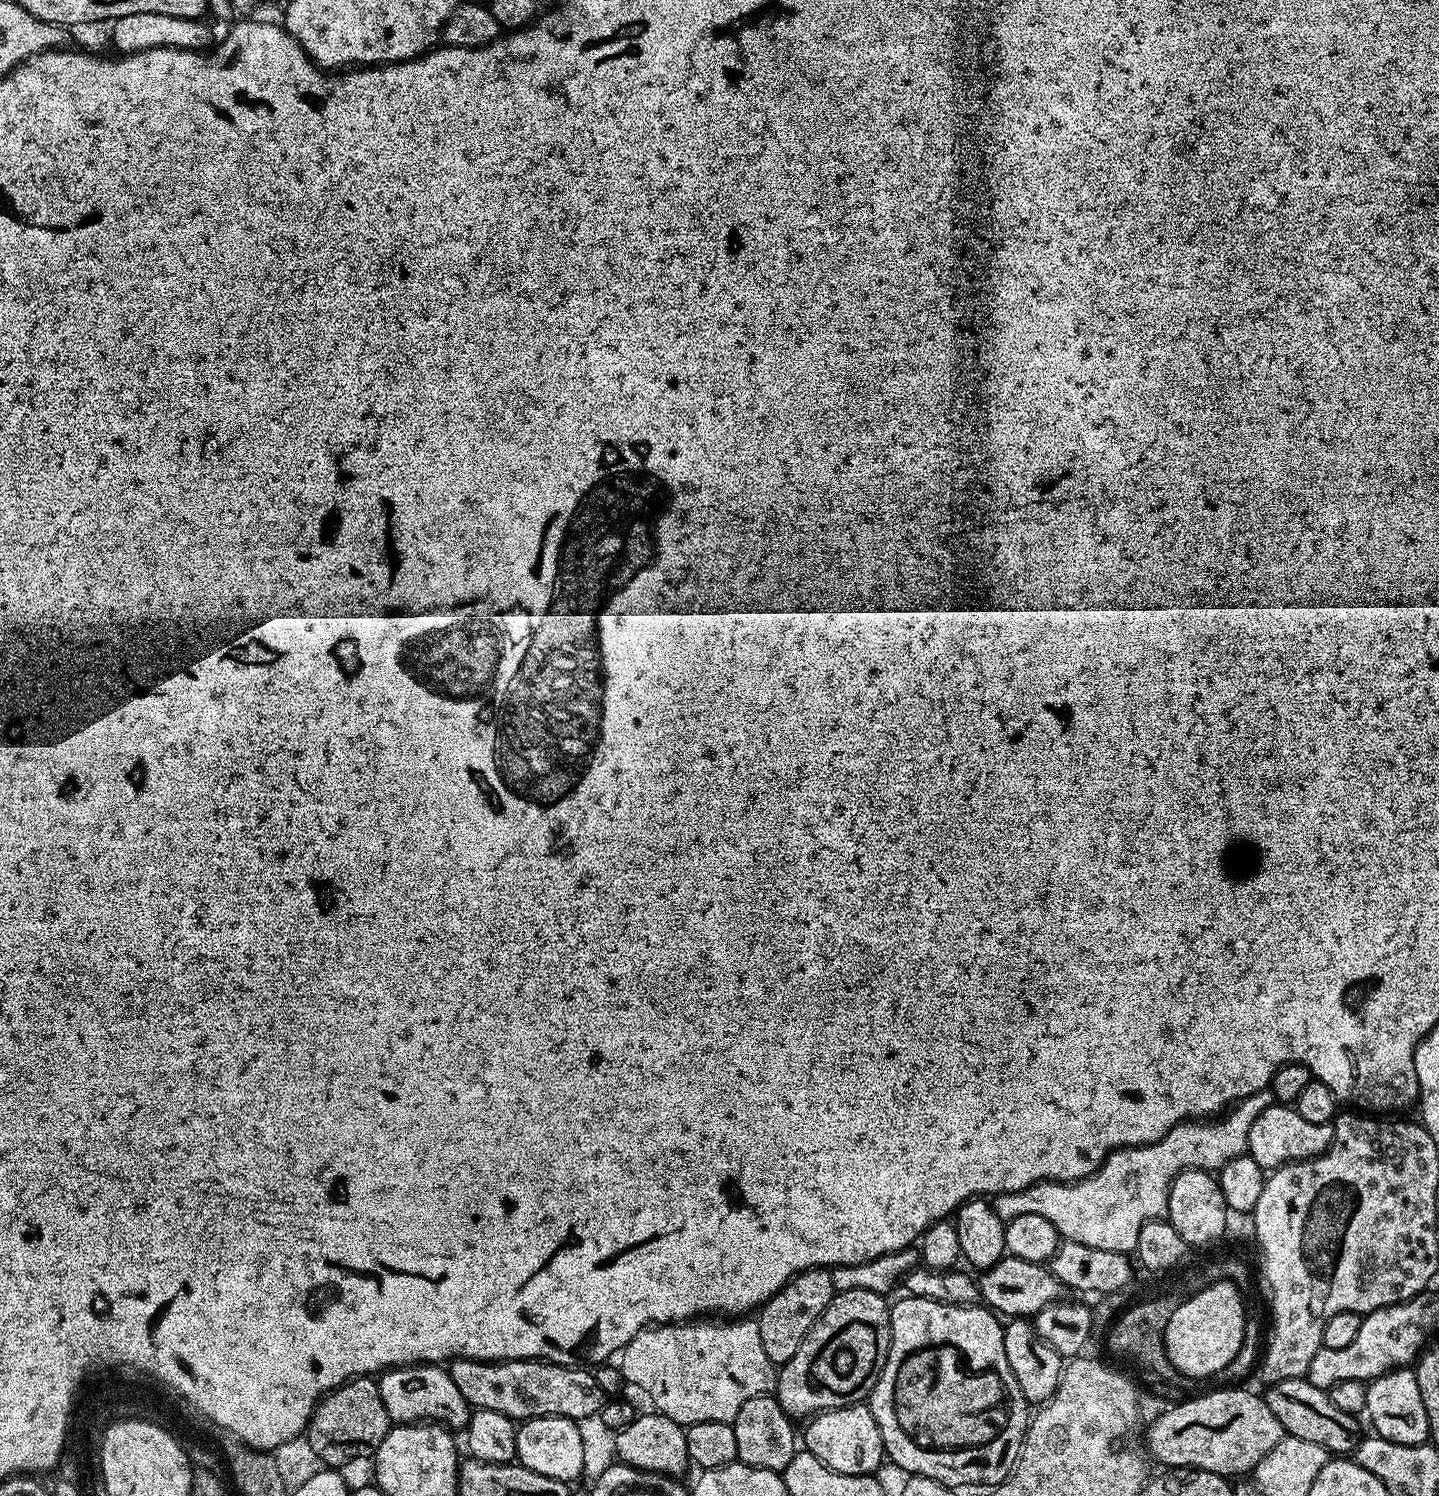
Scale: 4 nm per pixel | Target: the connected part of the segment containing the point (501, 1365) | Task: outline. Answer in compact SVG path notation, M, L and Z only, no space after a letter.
M455 1359L447 1365L454 1386L462 1393L462 1398L473 1409L498 1410L506 1414L513 1422L533 1420L539 1416L565 1416L577 1422L584 1422L587 1416L595 1417L600 1407L606 1403L606 1397L598 1386L595 1375L587 1367L553 1364L550 1360L462 1360Z

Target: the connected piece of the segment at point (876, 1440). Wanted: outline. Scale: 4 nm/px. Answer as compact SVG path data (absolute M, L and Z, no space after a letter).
M867 1403L846 1404L842 1408L830 1408L827 1412L818 1412L807 1421L802 1428L802 1444L814 1458L818 1458L830 1470L838 1470L838 1474L854 1474L855 1476L870 1476L879 1473L880 1463L885 1463L886 1453L882 1434L878 1430L878 1422L874 1418L871 1407Z

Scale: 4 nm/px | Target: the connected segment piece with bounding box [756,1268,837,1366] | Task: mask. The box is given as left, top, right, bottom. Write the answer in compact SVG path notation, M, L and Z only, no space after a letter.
M807 1268L805 1272L799 1272L791 1280L787 1280L759 1309L756 1325L762 1334L762 1347L766 1349L766 1358L770 1358L774 1366L785 1364L790 1362L790 1358L794 1358L810 1326L814 1326L826 1306L830 1306L832 1297L837 1293L831 1276L828 1268Z

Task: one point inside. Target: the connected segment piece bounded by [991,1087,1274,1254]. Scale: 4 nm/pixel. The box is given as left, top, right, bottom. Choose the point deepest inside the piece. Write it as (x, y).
(1106, 1210)

